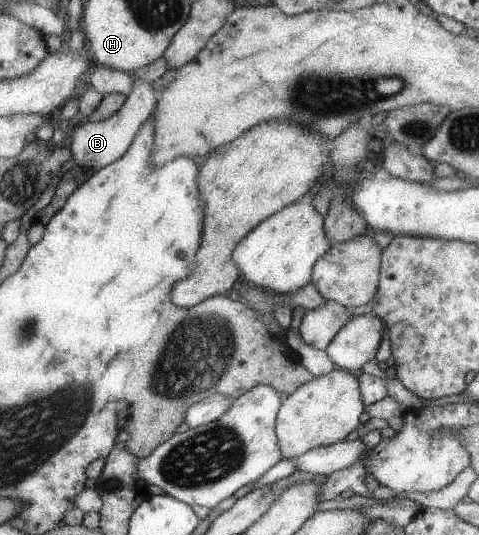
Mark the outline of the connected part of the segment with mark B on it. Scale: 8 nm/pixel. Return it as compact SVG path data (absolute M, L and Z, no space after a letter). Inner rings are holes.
M134 76L133 80L132 90L130 90L124 104L110 118L100 120L100 122L87 121L76 129L74 142L71 146L73 160L76 165L87 166L97 171L99 168L120 158L130 146L130 142L136 136L136 132L140 130L144 120L155 109L157 96L154 94L152 83L144 82L142 78Z

